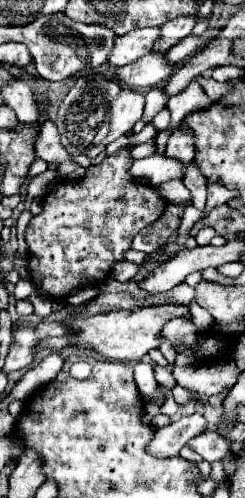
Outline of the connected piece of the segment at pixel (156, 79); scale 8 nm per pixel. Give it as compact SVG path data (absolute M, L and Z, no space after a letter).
M145 54L143 58L123 66L115 68L115 78L119 78L125 86L131 88L151 88L163 84L173 74L175 66L165 62L165 56L161 54Z

